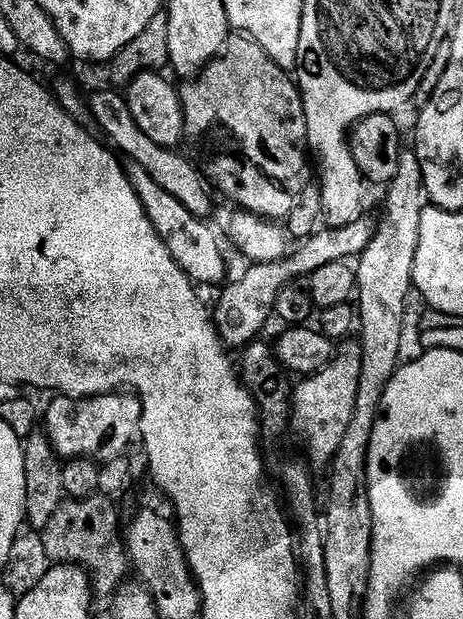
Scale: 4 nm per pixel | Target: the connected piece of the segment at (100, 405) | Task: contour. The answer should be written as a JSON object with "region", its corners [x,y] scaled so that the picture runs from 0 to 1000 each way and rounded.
{"region":[[[233,637],[168,646],[156,640],[121,638],[102,659],[97,703],[138,745],[203,743],[229,746],[259,742],[294,709],[309,658],[289,637]]]}

